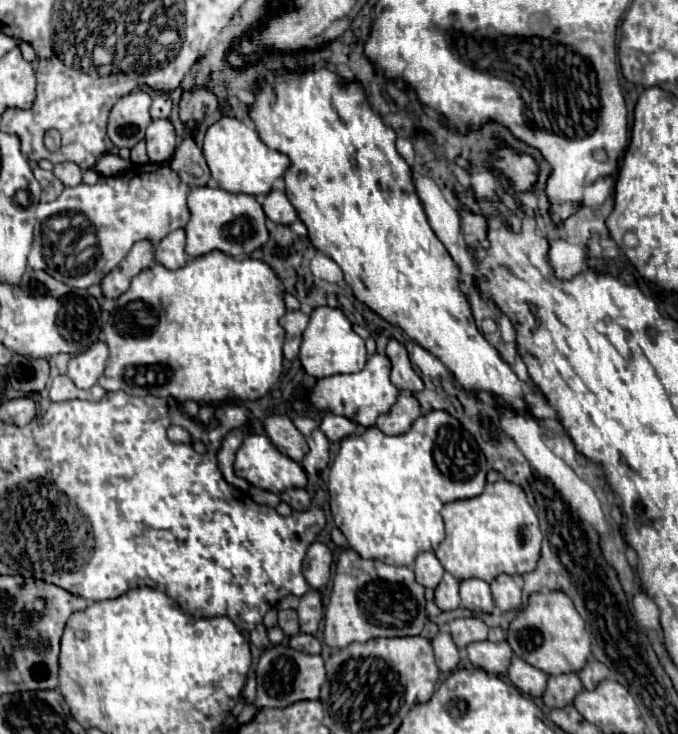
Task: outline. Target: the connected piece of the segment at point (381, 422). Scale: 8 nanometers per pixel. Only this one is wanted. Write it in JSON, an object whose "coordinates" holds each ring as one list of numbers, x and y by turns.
{"coordinates":[[400,394,390,412,382,414,376,420,376,426,382,432,388,432,388,436,398,436,400,432,408,432,408,428,420,414,422,412,418,400,412,394]]}

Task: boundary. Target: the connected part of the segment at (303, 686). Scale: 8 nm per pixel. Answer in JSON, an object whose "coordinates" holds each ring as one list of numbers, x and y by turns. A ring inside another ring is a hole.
{"coordinates":[[274,646,260,656,256,676,258,676,258,696,254,702,256,708,284,708,300,700,318,700,320,686,326,680,326,670,324,660,318,654,304,654,290,646]]}

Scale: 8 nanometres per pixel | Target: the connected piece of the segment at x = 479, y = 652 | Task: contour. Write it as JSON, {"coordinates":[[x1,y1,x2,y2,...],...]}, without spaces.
{"coordinates":[[484,640,468,644,466,654,474,666,492,674,506,674,508,660,512,658,512,648,508,646,508,642,494,644,490,640]]}

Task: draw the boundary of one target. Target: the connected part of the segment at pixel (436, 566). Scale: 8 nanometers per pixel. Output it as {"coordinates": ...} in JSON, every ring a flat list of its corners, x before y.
{"coordinates":[[420,552,414,562,414,574,416,582,422,584,424,588,436,588,436,584,442,580,444,568,434,556,434,552]]}

